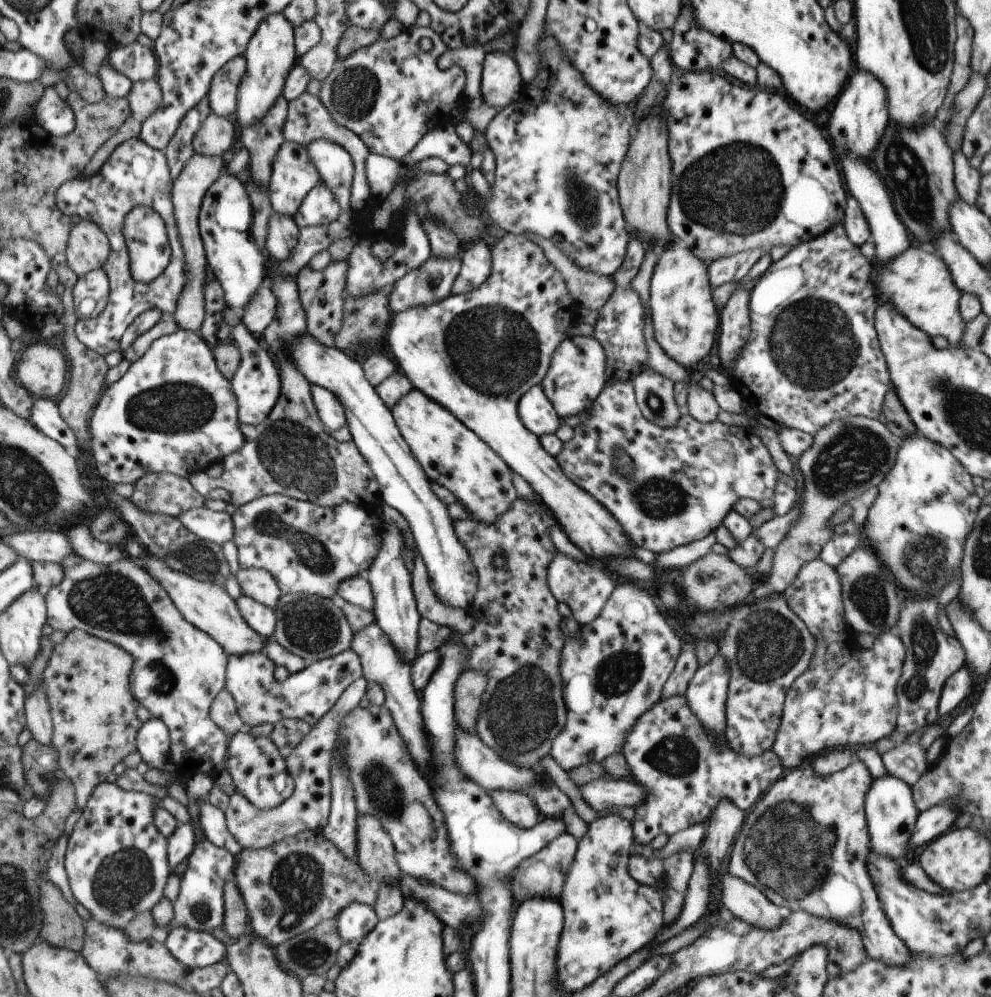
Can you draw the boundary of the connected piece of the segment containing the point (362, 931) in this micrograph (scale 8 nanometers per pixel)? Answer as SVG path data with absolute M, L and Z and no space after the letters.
M351 903L340 912L336 919L337 932L343 943L360 942L370 932L374 931L379 919L374 908L361 904Z

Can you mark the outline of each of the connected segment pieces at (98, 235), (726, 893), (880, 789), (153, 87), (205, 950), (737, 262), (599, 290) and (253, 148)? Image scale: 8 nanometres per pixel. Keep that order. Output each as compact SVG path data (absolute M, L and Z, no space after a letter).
M81 221L71 228L65 255L68 267L82 277L103 269L111 257L110 240L94 222Z
M729 872L722 878L720 890L726 909L753 928L774 931L790 914L790 910L774 905L760 890Z
M887 772L873 780L865 799L865 816L872 851L900 863L907 863L907 845L919 814L913 802L911 787L902 779Z
M158 80L137 81L126 99L137 121L155 114L163 104L163 90Z
M186 926L175 927L168 932L164 944L187 970L215 965L227 954L222 941L218 942L212 934L195 932Z
M762 248L743 251L728 257L718 258L708 264L709 282L712 288L725 283L738 283L742 281L752 269L752 266L766 252Z
M529 233L526 234L526 238L542 248L546 259L560 272L566 288L580 307L592 311L600 311L600 308L603 308L615 290L612 277L598 275L577 266L560 253L554 242L534 237Z
M280 94L274 105L260 121L243 128L240 138L242 146L249 151L250 172L257 185L266 190L271 176L271 167L277 151L285 142L282 128L287 114L287 101Z

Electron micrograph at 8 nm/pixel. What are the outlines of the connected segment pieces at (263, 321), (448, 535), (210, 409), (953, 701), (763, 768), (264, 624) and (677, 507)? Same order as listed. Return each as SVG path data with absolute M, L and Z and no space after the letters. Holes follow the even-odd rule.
M264 283L249 306L242 309L239 314L247 330L250 330L252 334L262 336L274 321L277 309L278 300L272 288Z
M312 336L293 341L284 352L311 383L332 392L342 404L354 445L370 466L379 485L382 500L398 510L409 525L413 542L426 564L429 581L437 600L444 606L467 610L477 594L478 574L469 553L455 534L447 506L432 491L430 478L410 451L396 427L390 408L365 378L362 359L320 345Z
M176 330L176 333L161 337L147 351L139 361L135 361L128 371L109 386L103 398L100 398L99 406L91 415L90 421L91 438L89 439L89 450L92 456L93 470L108 483L111 484L134 484L150 474L169 473L175 476L189 479L191 474L204 473L215 463L223 462L229 455L243 448L246 442L242 432L242 424L239 420L238 398L234 392L234 385L222 374L215 362L214 349L198 333L188 330Z
M967 665L952 674L944 684L941 693L938 706L939 715L946 716L946 714L950 714L951 710L958 708L960 703L970 696L974 685L972 672Z
M674 695L668 699L662 699L656 702L648 711L645 711L634 723L634 727L631 731L626 734L626 739L624 745L621 747L622 756L626 759L628 763L628 768L630 769L630 775L627 778L634 778L635 782L647 791L643 801L637 805L634 809L636 811L636 816L632 820L632 833L633 833L633 845L640 844L642 846L650 845L651 841L660 834L674 835L679 831L685 830L690 826L697 823L706 823L714 810L719 806L721 801L729 801L733 806L736 806L739 810L744 812L750 812L754 808L756 802L764 796L764 794L779 780L782 776L784 766L780 761L780 758L770 749L767 749L763 754L748 757L747 755L742 755L740 752L732 749L725 739L715 739L709 730L703 726L703 723L696 717L696 714L691 710L688 700L684 695Z
M242 594L235 603L238 604L240 615L243 616L252 630L263 638L273 637L277 619L272 609Z
M614 381L608 383L600 392L600 395L594 400L592 407L589 408L587 418L582 421L573 430L574 435L570 441L564 441L555 458L557 466L573 484L582 488L591 498L597 502L613 516L614 521L621 527L623 534L629 539L630 543L635 546L650 550L654 554L669 552L681 545L688 545L692 542L704 539L716 530L723 523L723 514L731 512L734 504L740 498L748 498L761 503L763 500L771 500L774 497L777 483L781 472L776 468L772 456L768 448L764 446L762 440L757 438L749 429L738 426L727 426L718 420L710 423L700 423L691 418L686 412L682 414L679 422L672 429L664 429L656 427L654 424L648 423L646 418L643 418L635 400L635 389L631 381ZM615 451L625 453L633 465L633 471L629 475L621 473L616 467L613 467L613 457Z

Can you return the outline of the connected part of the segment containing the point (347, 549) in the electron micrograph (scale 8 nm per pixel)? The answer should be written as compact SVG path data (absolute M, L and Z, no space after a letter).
M267 495L238 507L236 513L232 516L232 521L234 526L233 540L236 547L238 547L238 563L240 563L240 569L258 568L266 570L274 578L274 581L278 584L280 591L286 595L291 593L308 594L312 597L323 597L324 599L335 600L341 603L340 596L337 594L339 585L347 579L361 574L365 575L365 573L372 567L376 556L379 554L379 540L377 537L380 534L382 519L377 513L368 511L367 509L364 509L359 505L354 505L353 503L344 502L334 507L322 507L313 504L311 501L300 501L281 495Z

